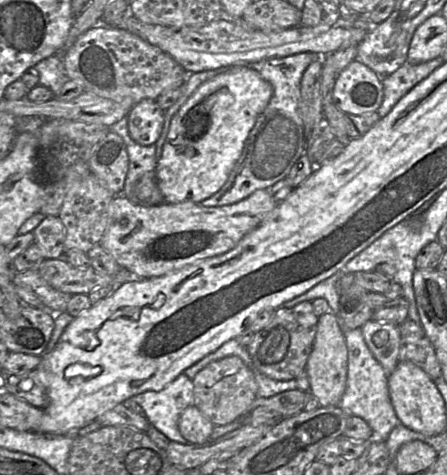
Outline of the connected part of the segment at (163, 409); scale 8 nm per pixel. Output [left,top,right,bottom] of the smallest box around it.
[132,373,194,444]

